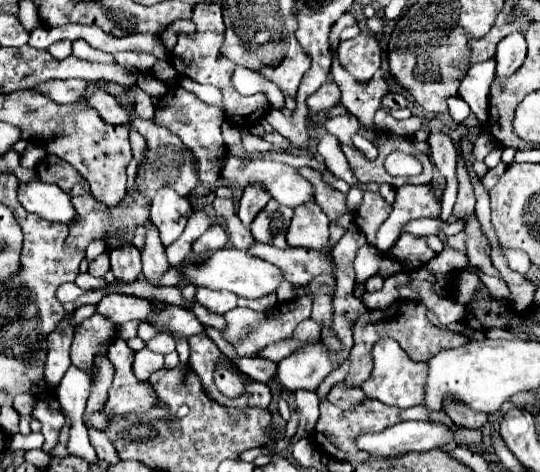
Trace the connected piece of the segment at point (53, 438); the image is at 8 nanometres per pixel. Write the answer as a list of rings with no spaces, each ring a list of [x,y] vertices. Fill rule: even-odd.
[[[38,400],[36,408],[34,408],[34,418],[38,418],[42,422],[42,434],[44,434],[44,450],[52,450],[58,442],[58,434],[66,422],[64,414],[58,410],[50,410],[48,404],[44,400]]]

